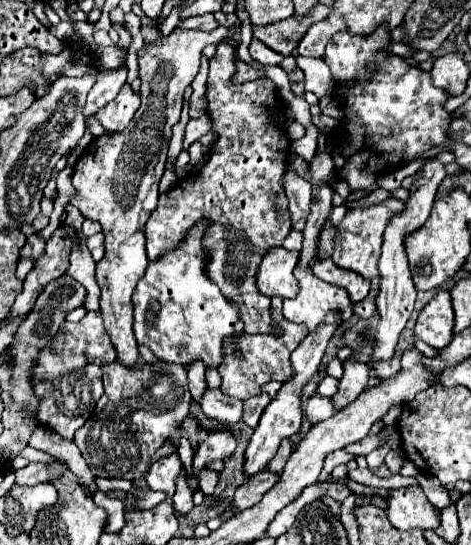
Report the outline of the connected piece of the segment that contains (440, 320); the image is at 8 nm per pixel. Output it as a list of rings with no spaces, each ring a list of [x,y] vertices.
[[[439,291],[419,313],[415,335],[433,349],[445,349],[453,339],[453,323],[455,313],[451,295],[447,291]]]

